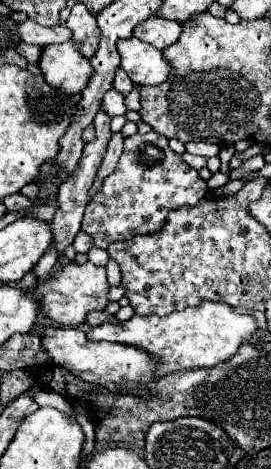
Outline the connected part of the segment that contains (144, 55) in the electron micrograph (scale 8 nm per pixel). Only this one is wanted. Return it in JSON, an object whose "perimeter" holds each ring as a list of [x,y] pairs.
{"perimeter":[[[139,38],[119,40],[117,50],[121,56],[121,68],[127,72],[133,84],[151,84],[157,86],[169,76],[169,64],[165,62],[161,50],[151,44],[141,42]]]}

